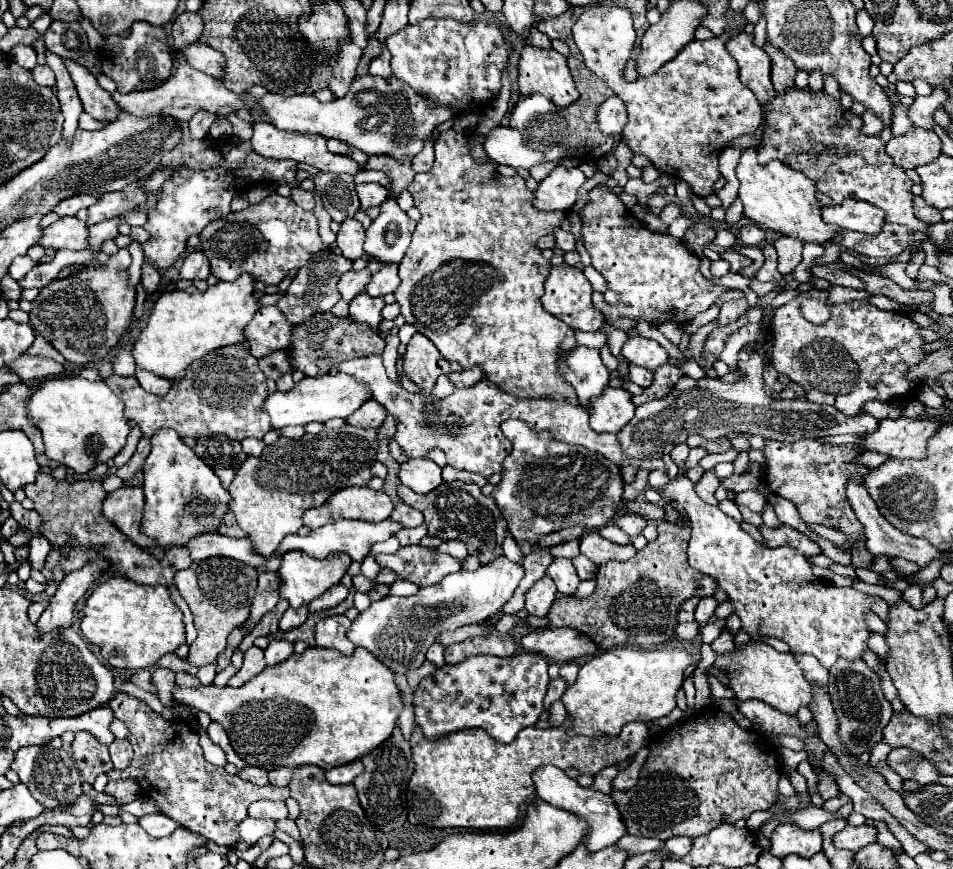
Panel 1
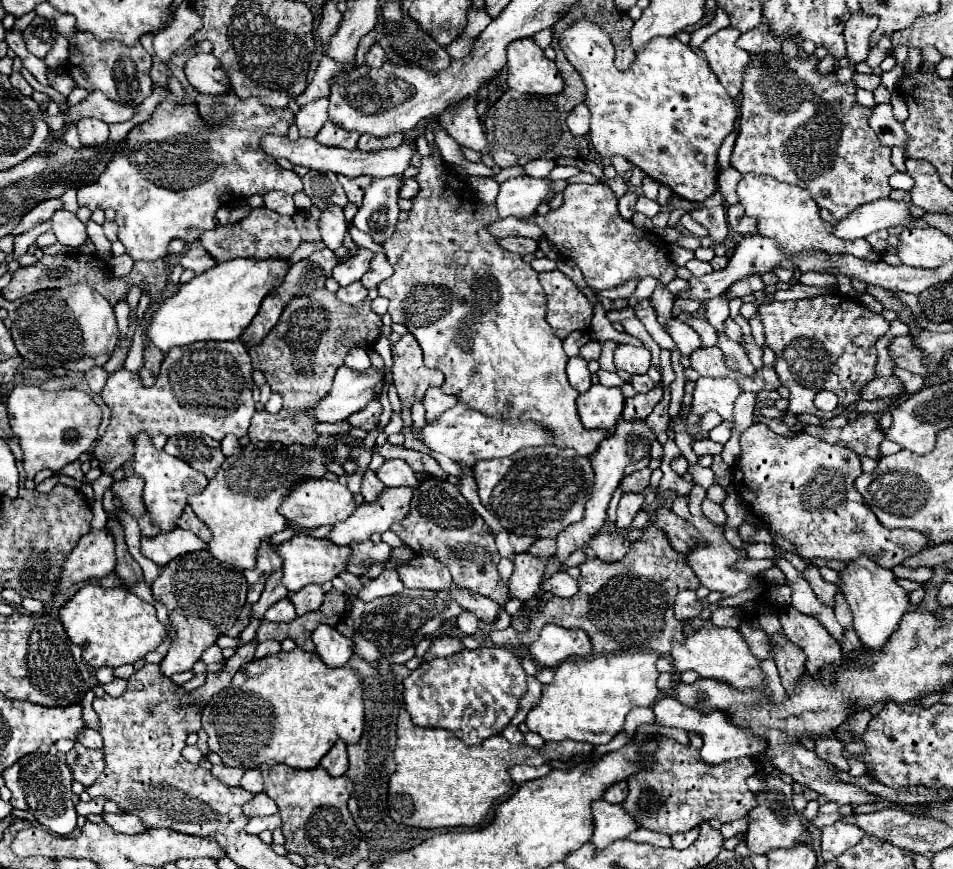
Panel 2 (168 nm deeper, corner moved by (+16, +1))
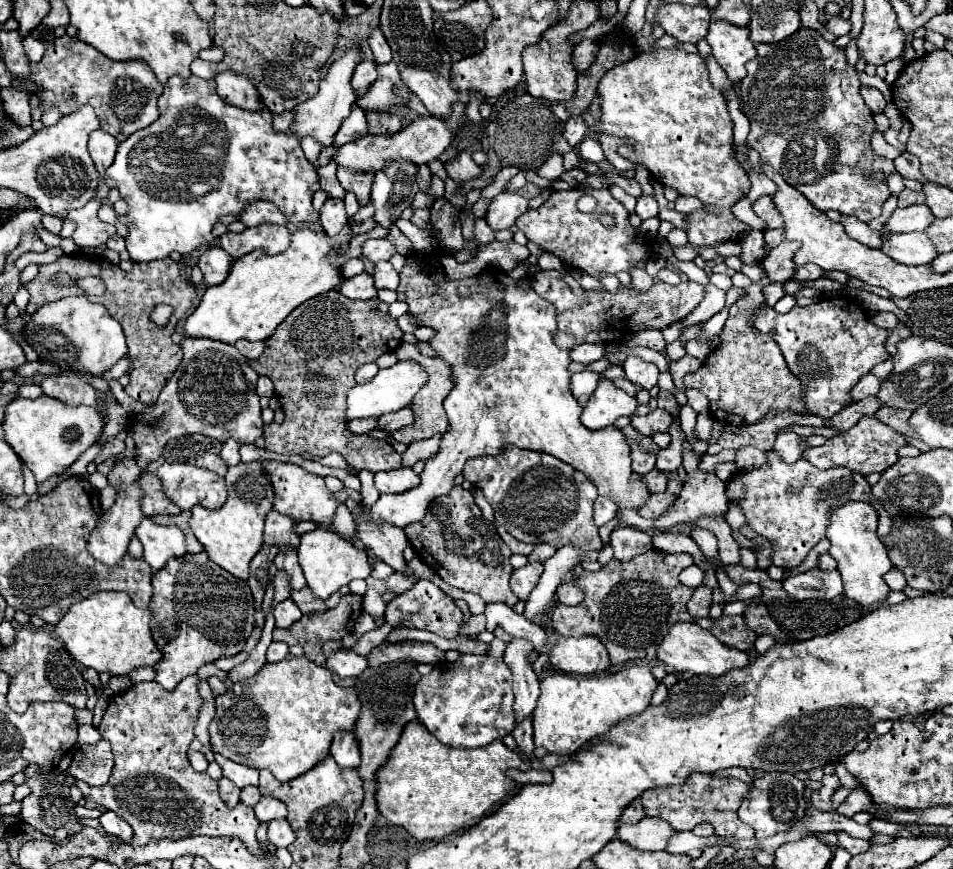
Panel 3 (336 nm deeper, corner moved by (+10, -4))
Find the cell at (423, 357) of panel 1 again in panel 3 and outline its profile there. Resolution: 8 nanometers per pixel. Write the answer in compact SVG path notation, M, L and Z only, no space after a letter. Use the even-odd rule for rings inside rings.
M400 343L398 349L394 351L398 361L416 361L426 373L428 373L428 381L424 383L424 387L414 395L414 399L410 401L410 409L414 411L414 423L412 425L406 425L398 431L392 433L392 437L400 443L412 443L416 439L428 439L436 433L446 433L448 429L448 421L446 421L446 413L442 409L442 401L446 397L446 393L452 389L450 385L450 371L446 369L446 365L442 365L442 361L438 361L438 357L428 357L428 355L422 355L414 345L410 343Z

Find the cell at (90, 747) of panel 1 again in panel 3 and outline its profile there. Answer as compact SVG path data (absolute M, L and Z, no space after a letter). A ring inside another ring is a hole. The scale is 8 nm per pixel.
M102 739L96 745L78 747L68 771L78 781L84 781L92 787L100 787L108 783L112 765L114 765L114 757L110 751L110 743Z

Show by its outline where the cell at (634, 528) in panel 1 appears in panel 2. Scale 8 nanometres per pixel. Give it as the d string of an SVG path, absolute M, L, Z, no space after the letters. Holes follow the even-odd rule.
M624 492L622 498L620 498L620 506L618 506L616 528L618 528L618 530L630 528L634 516L640 512L642 504L644 504L644 494L638 494L638 492Z

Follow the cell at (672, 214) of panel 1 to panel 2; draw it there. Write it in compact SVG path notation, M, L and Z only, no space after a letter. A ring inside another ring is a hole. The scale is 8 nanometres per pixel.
M638 196L638 200L636 200L636 212L642 212L642 214L646 214L648 218L652 218L654 214L658 214L660 212L660 204L658 202L654 202L654 200L650 200L650 198L646 198L646 196Z

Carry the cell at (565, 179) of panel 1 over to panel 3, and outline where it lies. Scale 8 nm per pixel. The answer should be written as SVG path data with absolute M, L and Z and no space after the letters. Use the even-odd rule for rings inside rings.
M500 193L492 199L486 221L494 231L510 229L520 215L524 215L528 209L528 201L518 193Z

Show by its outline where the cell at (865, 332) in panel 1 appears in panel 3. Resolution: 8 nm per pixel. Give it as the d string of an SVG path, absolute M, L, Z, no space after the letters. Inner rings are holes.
M852 297L822 299L806 307L796 305L790 313L784 315L764 305L756 317L754 327L778 343L788 369L802 381L802 403L806 413L826 419L832 419L844 407L848 407L852 403L850 391L860 381L860 377L890 357L884 349L890 333L874 325L860 301Z

